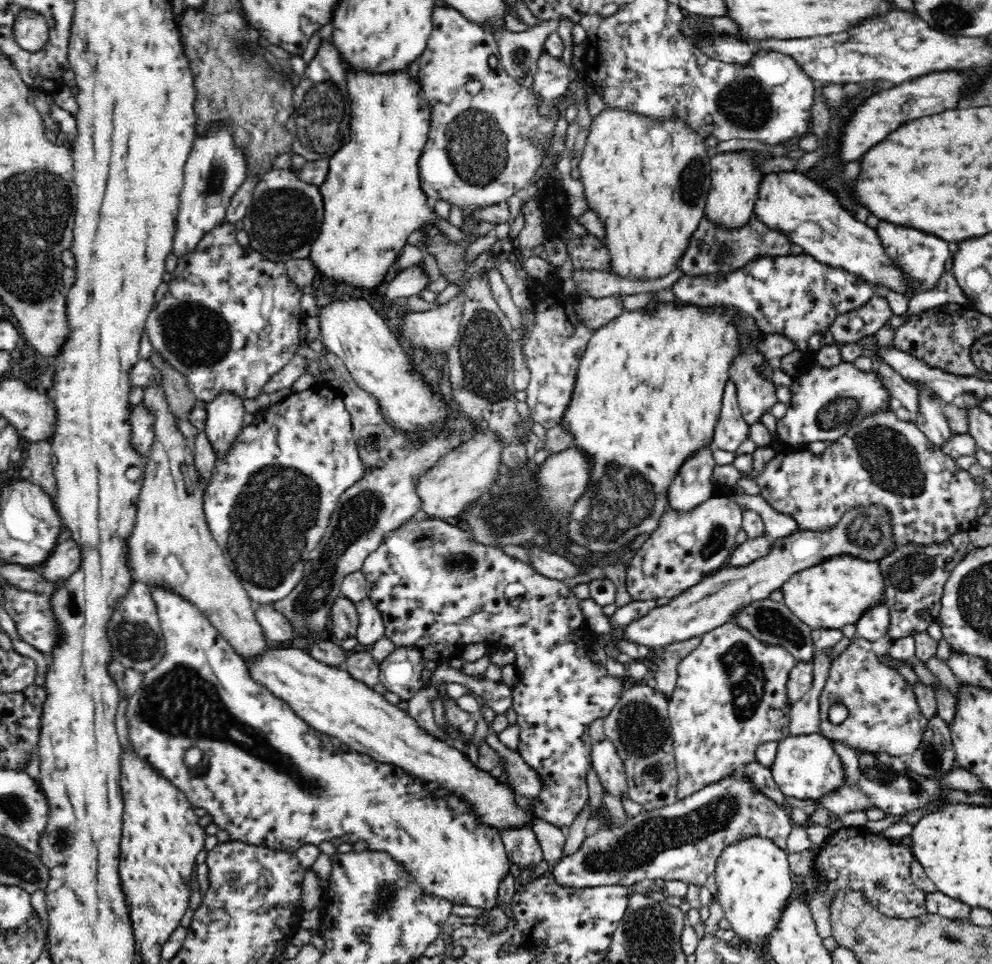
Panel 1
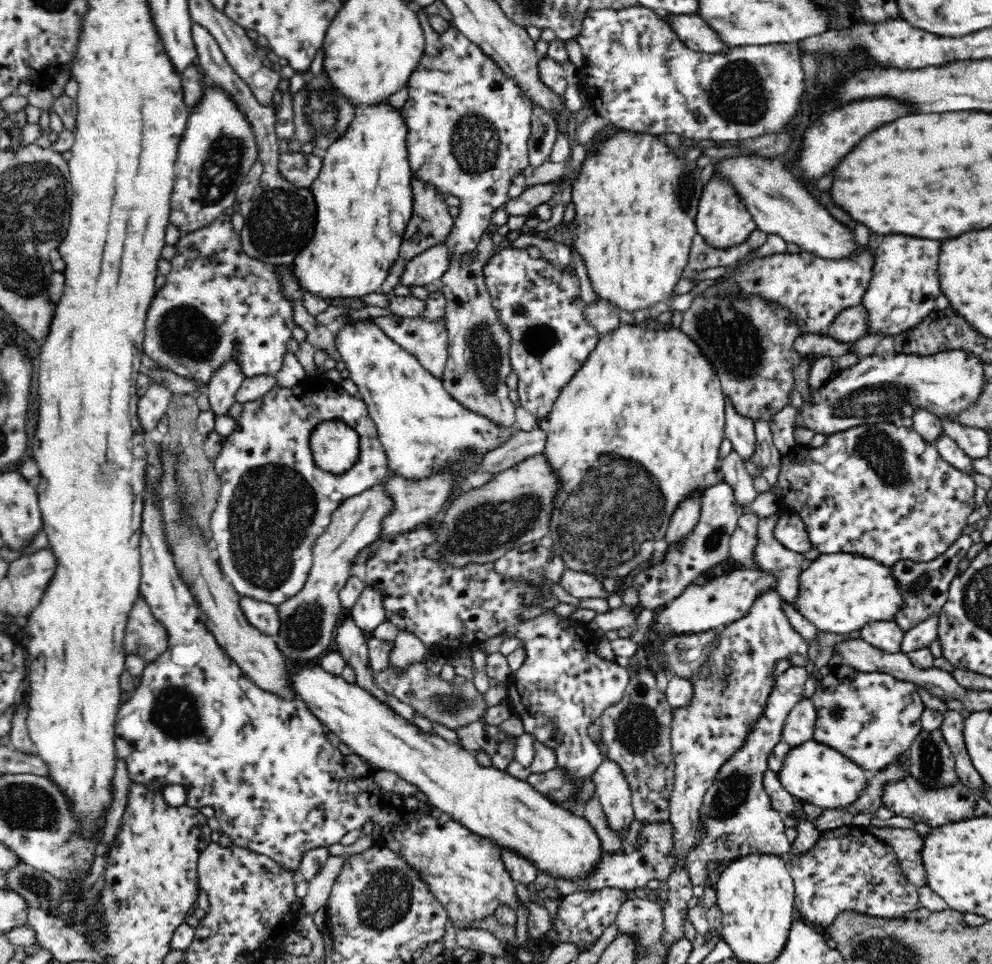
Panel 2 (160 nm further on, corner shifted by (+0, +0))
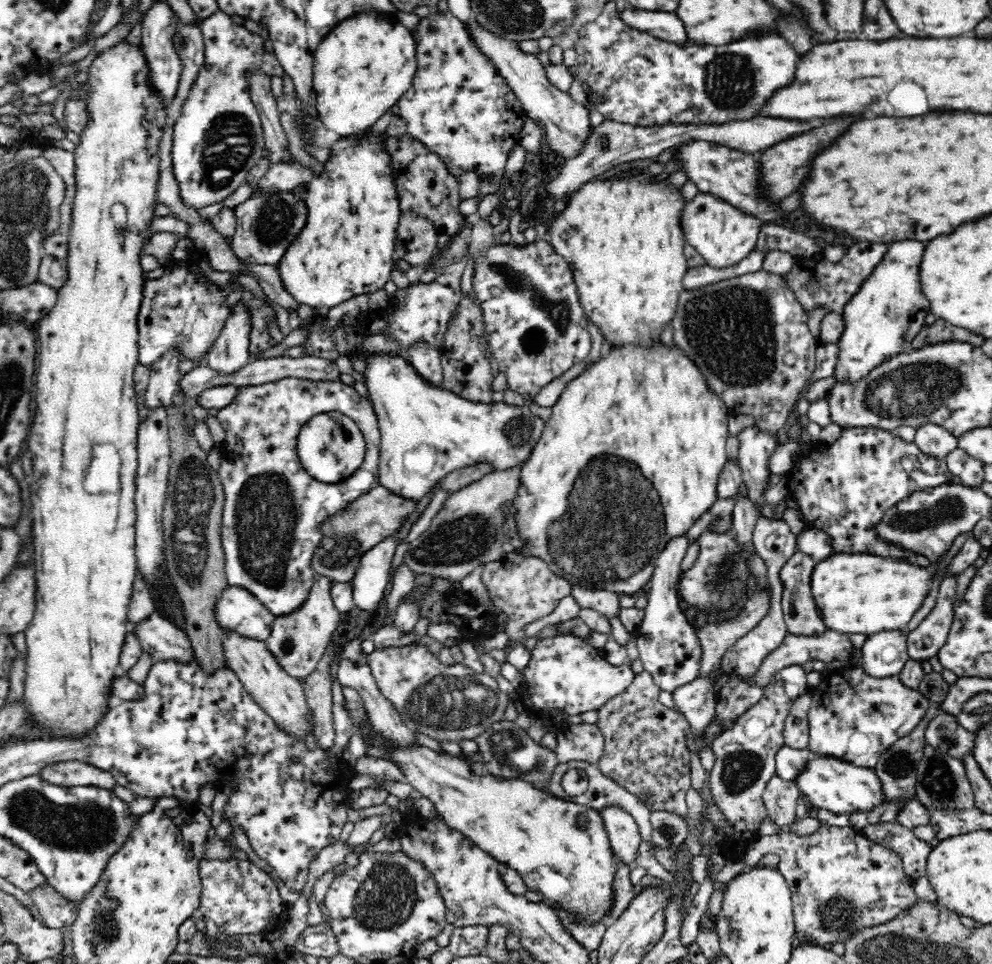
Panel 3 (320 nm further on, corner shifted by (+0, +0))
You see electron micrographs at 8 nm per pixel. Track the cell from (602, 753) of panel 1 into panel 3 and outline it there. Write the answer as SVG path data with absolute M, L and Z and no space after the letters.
M620 807L602 808L600 811L602 811L604 826L617 860L622 861L626 867L630 867L631 871L638 866L636 858L642 842L634 817Z

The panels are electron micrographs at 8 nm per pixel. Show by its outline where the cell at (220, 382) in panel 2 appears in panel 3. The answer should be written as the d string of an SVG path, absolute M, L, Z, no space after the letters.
M239 301L224 320L224 326L210 346L204 360L210 368L230 374L248 364L250 358L250 333L253 327L250 309Z

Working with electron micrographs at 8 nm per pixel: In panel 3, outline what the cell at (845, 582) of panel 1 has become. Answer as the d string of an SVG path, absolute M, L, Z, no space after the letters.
M840 552L817 563L812 571L811 589L826 626L846 634L870 636L903 629L924 604L937 566L918 566L905 558L864 552Z

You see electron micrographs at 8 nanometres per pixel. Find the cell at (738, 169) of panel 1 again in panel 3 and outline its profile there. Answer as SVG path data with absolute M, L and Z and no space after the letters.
M698 193L693 200L685 204L680 214L680 222L685 243L696 249L706 261L706 265L718 270L737 265L756 249L758 236L765 224L732 204L704 193Z

